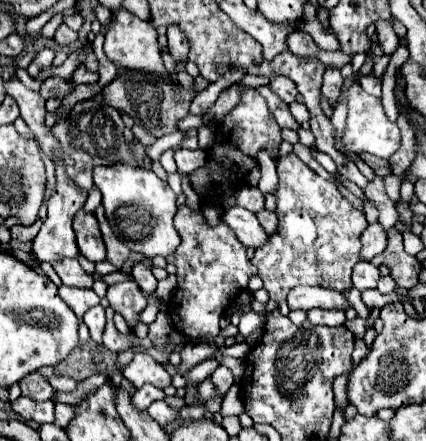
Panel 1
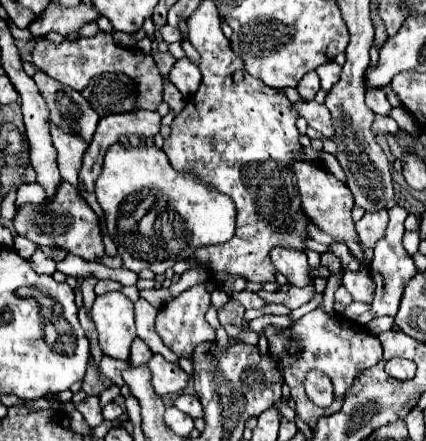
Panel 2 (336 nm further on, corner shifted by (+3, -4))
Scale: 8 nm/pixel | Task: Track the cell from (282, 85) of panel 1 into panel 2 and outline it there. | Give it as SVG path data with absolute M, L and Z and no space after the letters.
M307 72L303 78L301 78L301 82L297 84L297 90L299 90L299 94L301 94L301 98L303 100L307 100L307 102L311 102L313 98L315 98L315 94L319 92L319 76L315 74L315 72Z

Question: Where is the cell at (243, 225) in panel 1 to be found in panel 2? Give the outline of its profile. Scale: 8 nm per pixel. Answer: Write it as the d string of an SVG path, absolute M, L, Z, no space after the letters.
M275 246L269 254L271 254L273 266L289 280L289 284L307 286L311 282L311 278L307 274L309 272L309 264L307 264L305 252L293 250L293 248Z

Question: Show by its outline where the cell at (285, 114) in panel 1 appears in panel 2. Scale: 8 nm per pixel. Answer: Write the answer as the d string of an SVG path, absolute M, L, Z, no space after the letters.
M295 102L293 108L297 110L299 116L303 116L307 120L307 124L311 128L319 130L327 138L333 138L331 116L329 116L329 110L323 104L317 104L317 102Z

